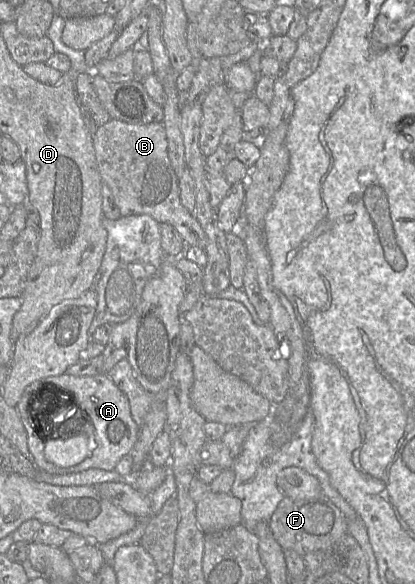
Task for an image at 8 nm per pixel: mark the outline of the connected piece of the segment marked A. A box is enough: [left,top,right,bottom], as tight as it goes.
[25,374,140,474]

